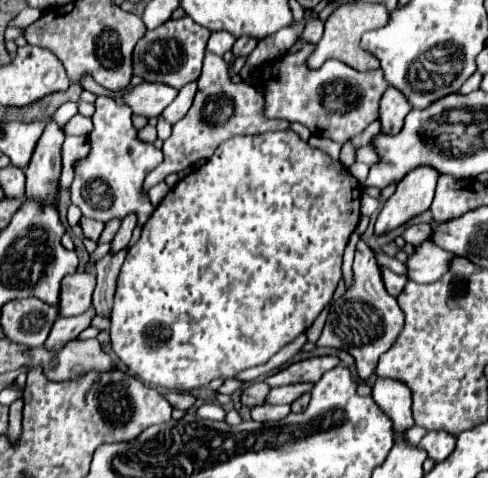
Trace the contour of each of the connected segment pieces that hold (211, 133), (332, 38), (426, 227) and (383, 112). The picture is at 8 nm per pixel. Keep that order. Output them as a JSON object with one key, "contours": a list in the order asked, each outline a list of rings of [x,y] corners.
{"contours":[[[[207,51],[203,61],[203,73],[197,81],[197,95],[193,99],[193,105],[189,113],[173,125],[171,137],[161,147],[163,163],[145,177],[145,191],[161,183],[169,173],[179,173],[197,163],[199,159],[209,159],[213,151],[221,145],[221,141],[227,141],[235,135],[257,135],[265,131],[283,131],[289,127],[287,121],[267,119],[263,107],[265,99],[255,91],[255,87],[243,81],[233,83],[227,75],[227,63],[223,61],[223,57]]],[[[341,3],[327,17],[323,37],[315,45],[315,51],[309,55],[305,65],[311,67],[311,69],[317,69],[327,59],[337,59],[337,61],[343,61],[343,63],[347,63],[349,67],[353,67],[357,71],[377,69],[379,63],[375,63],[375,59],[371,59],[371,55],[367,55],[367,51],[363,51],[359,47],[359,39],[365,33],[365,29],[379,29],[379,27],[383,27],[383,23],[387,23],[387,19],[389,19],[389,11],[383,11],[383,7],[379,7],[379,3]]],[[[417,223],[417,225],[411,225],[405,229],[405,233],[401,235],[407,243],[415,245],[415,243],[423,243],[427,241],[431,235],[431,225],[429,223]]],[[[389,87],[383,93],[381,105],[379,105],[379,121],[381,121],[381,133],[387,135],[397,135],[403,127],[403,119],[411,109],[407,107],[407,99],[403,99],[403,95],[399,95],[399,91],[393,91],[393,87]]]]}

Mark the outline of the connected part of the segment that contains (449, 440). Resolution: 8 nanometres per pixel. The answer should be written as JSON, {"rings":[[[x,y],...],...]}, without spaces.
{"rings":[[[429,431],[419,447],[423,447],[427,451],[427,455],[433,459],[433,461],[443,461],[447,459],[447,455],[455,449],[455,435],[449,435],[447,431]]]}

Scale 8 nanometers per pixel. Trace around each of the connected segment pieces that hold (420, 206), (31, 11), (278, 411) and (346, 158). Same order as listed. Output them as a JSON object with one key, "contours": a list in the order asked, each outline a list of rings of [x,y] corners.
{"contours":[[[[427,165],[415,167],[397,183],[395,193],[385,201],[377,221],[375,233],[381,235],[385,231],[397,229],[399,225],[407,223],[411,217],[429,209],[435,193],[435,183],[439,179],[439,171]]],[[[27,7],[9,22],[9,26],[25,28],[37,21],[42,14],[43,12],[40,9]]],[[[257,405],[251,409],[251,419],[253,421],[275,421],[283,419],[291,411],[289,405]]],[[[351,141],[344,144],[341,149],[339,160],[345,168],[349,168],[355,162],[356,148],[352,145]]]]}

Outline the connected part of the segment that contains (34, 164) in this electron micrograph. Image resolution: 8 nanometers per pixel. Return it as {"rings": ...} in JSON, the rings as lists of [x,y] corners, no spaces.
{"rings":[[[55,121],[47,123],[43,135],[35,145],[31,161],[25,169],[27,197],[37,197],[41,201],[57,197],[63,141],[65,141],[65,133],[61,131],[61,127]]]}

